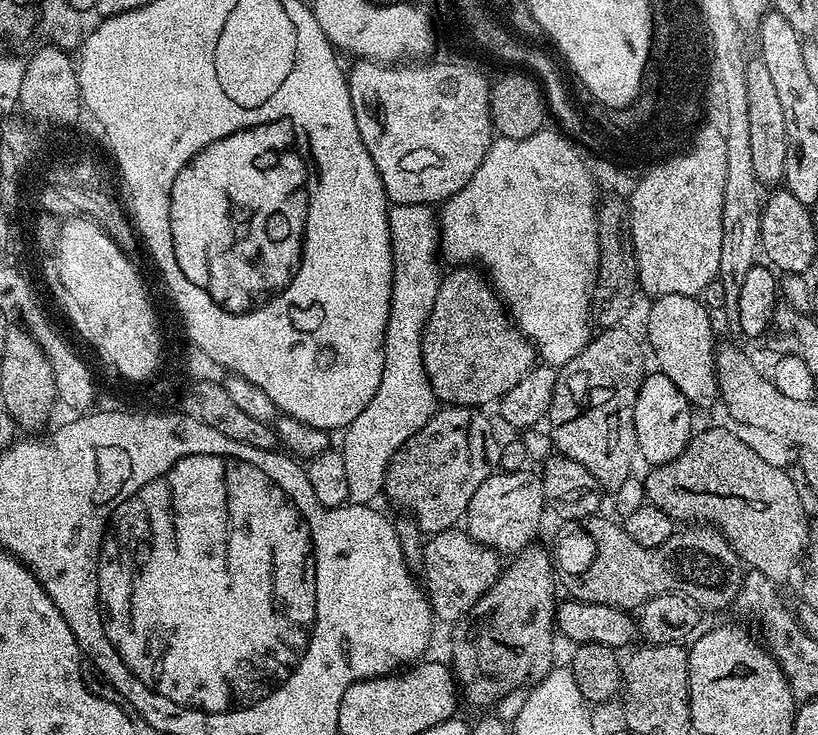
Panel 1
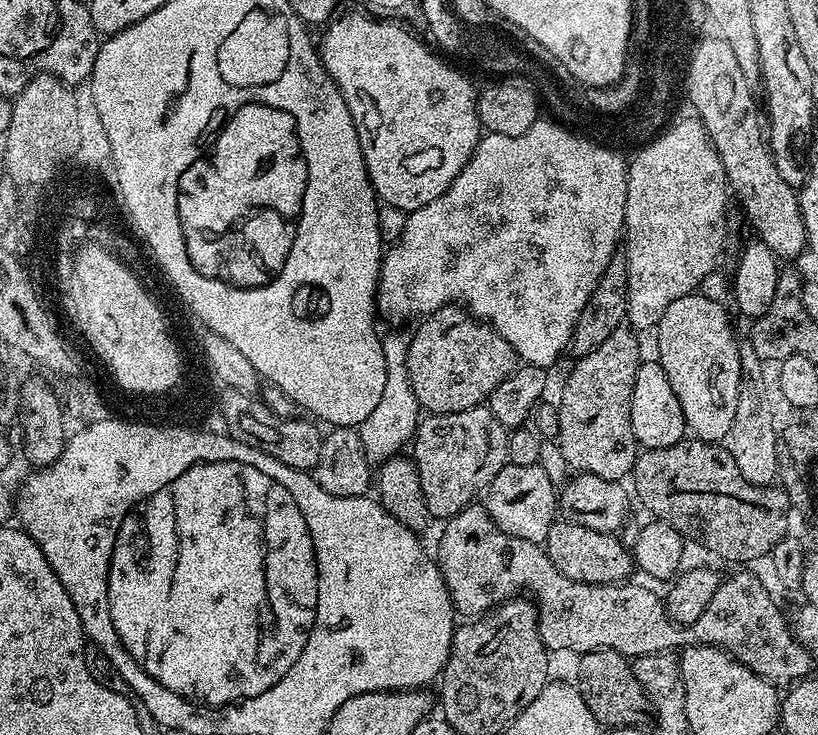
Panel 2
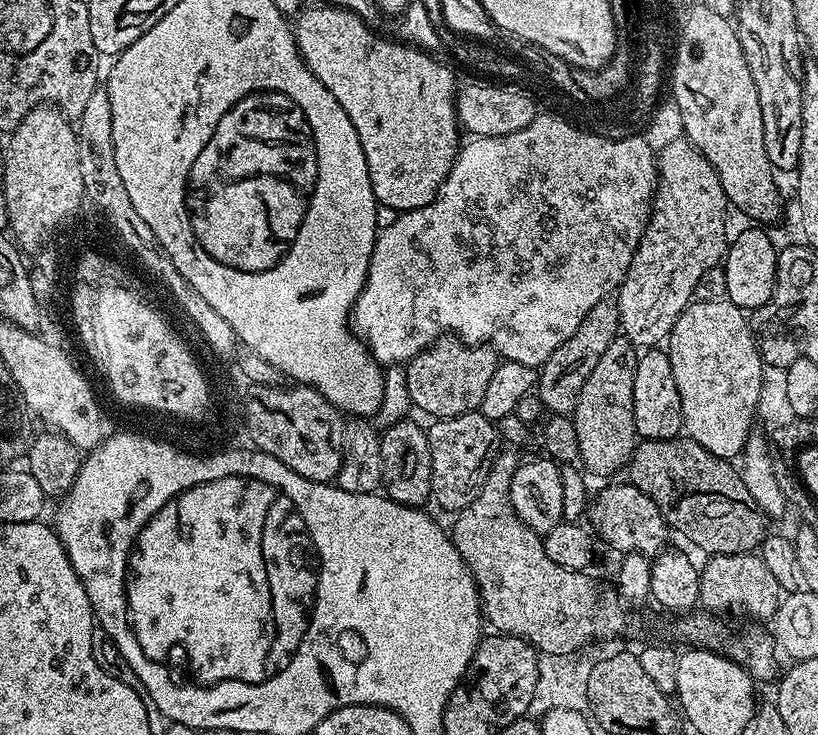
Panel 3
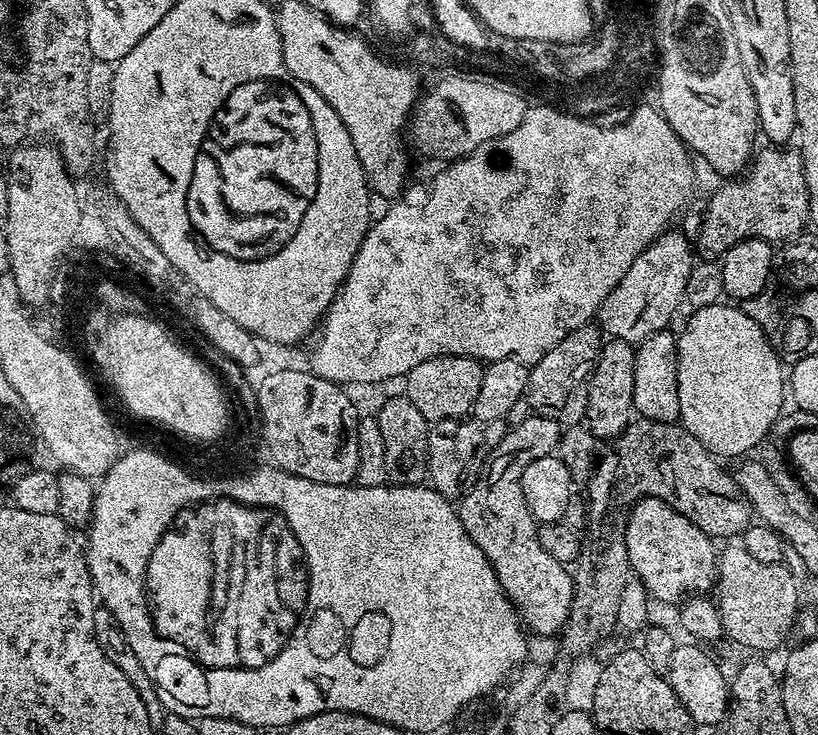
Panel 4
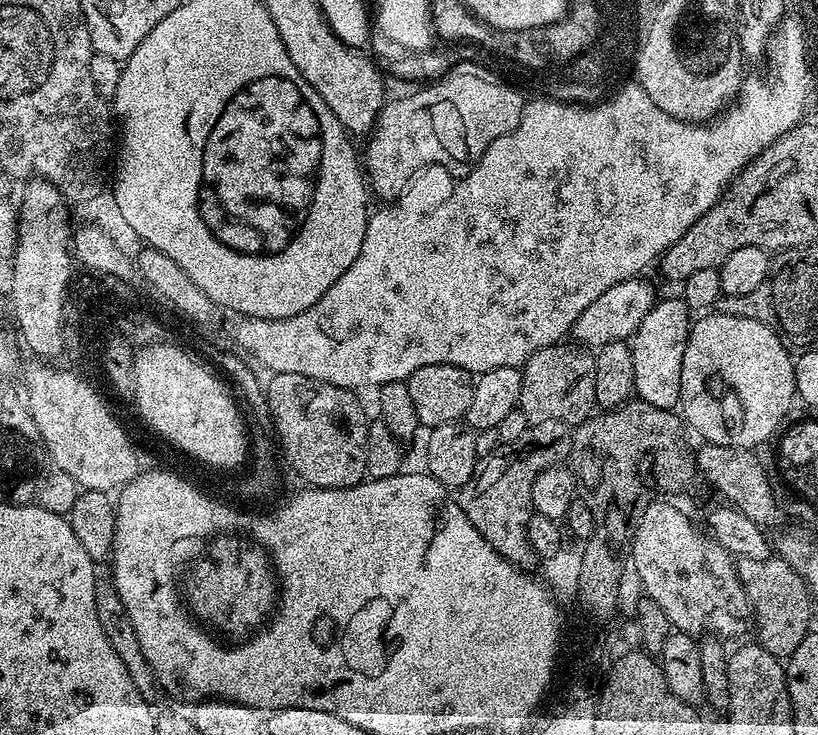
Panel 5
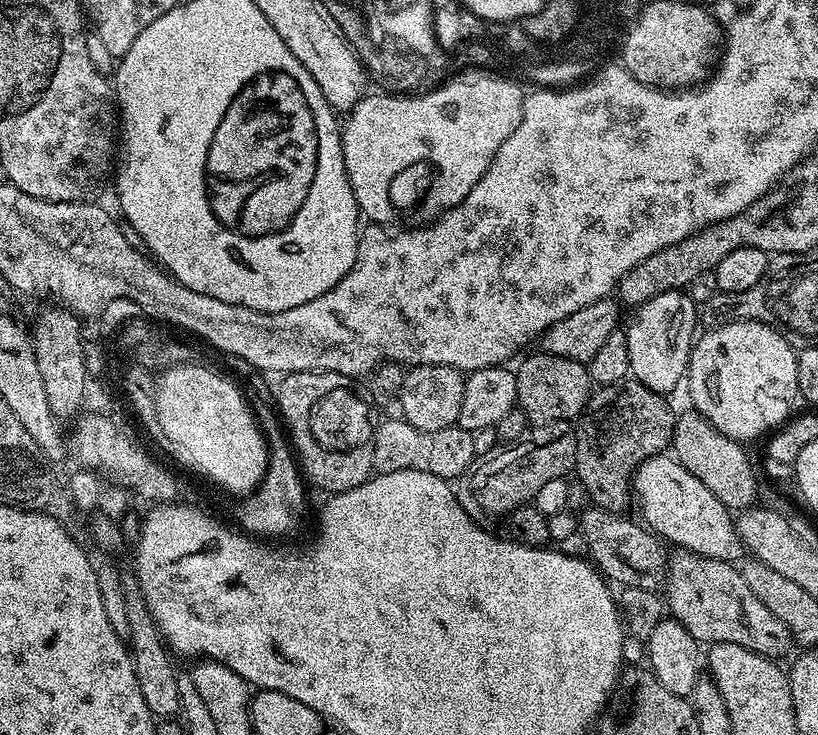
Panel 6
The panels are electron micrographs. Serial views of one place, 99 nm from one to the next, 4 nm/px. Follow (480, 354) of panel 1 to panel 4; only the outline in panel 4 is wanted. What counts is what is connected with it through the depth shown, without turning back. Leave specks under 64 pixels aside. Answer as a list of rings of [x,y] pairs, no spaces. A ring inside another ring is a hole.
[[[439,356],[430,358],[408,375],[403,377],[403,395],[418,408],[429,422],[438,420],[459,420],[467,417],[474,406],[474,398],[478,398],[478,390],[482,387],[482,374],[485,365],[469,356]]]

